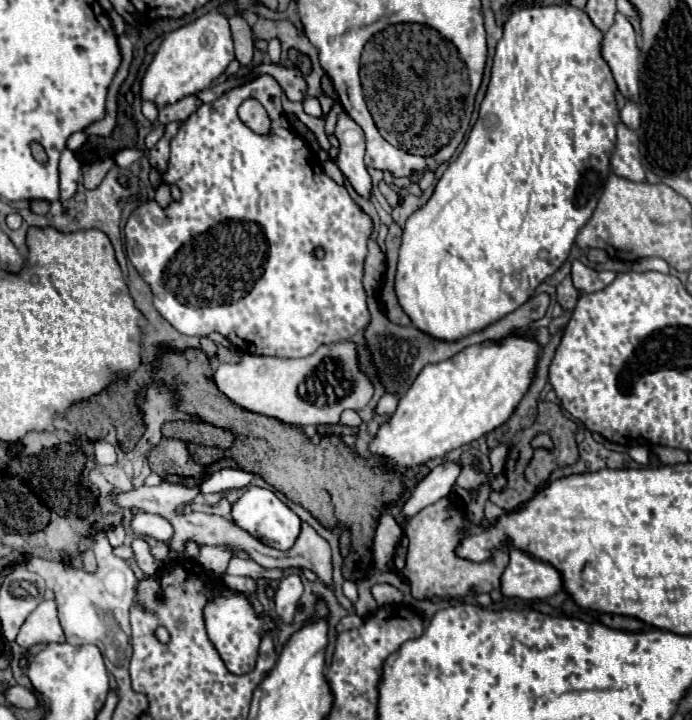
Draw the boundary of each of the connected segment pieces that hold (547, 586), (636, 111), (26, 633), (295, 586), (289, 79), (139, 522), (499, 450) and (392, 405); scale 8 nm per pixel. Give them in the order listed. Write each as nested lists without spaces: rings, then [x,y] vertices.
[[[510,546],[510,562],[500,578],[500,592],[506,598],[536,600],[556,594],[562,586],[560,572],[550,564],[532,560],[524,552]]]
[[[628,100],[626,106],[624,106],[622,112],[620,112],[620,118],[622,118],[622,122],[628,124],[630,128],[638,130],[638,126],[640,126],[640,108],[638,108],[638,104],[636,104],[634,100]]]
[[[44,600],[20,626],[16,644],[22,648],[32,648],[40,642],[64,642],[64,632],[58,620],[56,600]]]
[[[288,574],[278,582],[278,592],[276,592],[274,604],[276,604],[276,614],[282,618],[284,624],[294,622],[296,604],[300,600],[302,592],[304,592],[304,586],[302,586],[302,578],[298,574]]]
[[[268,62],[268,64],[254,66],[250,72],[252,72],[252,76],[262,74],[262,72],[274,76],[278,80],[278,84],[282,86],[282,90],[286,92],[288,100],[292,100],[292,102],[294,100],[300,102],[306,96],[306,80],[302,78],[302,72],[298,68],[294,68],[294,66],[282,66],[282,64]]]
[[[132,514],[130,528],[136,536],[148,536],[148,538],[170,538],[172,536],[172,526],[156,516],[156,514]]]
[[[500,444],[490,452],[490,464],[492,464],[492,476],[498,476],[504,470],[504,462],[508,456],[508,446]]]
[[[384,394],[382,400],[378,402],[376,406],[376,414],[386,414],[386,416],[392,416],[396,412],[396,404],[398,404],[398,396],[392,396],[392,394]]]

